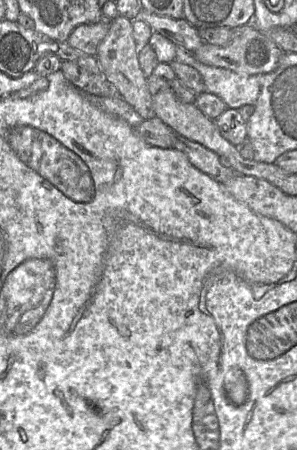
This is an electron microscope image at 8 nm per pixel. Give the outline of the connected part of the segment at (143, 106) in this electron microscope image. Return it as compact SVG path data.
M116 16L109 21L109 31L98 45L95 58L106 79L119 91L121 97L130 104L143 119L152 119L155 113L152 108L152 95L148 89L147 79L138 61L139 46L133 36L133 20Z

